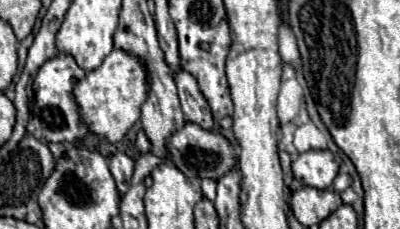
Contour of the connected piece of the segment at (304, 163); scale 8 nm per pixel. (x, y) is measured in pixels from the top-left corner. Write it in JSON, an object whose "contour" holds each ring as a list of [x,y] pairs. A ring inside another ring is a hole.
{"contour":[[[309,150],[293,160],[293,176],[305,186],[325,190],[337,176],[339,162],[329,150]]]}

